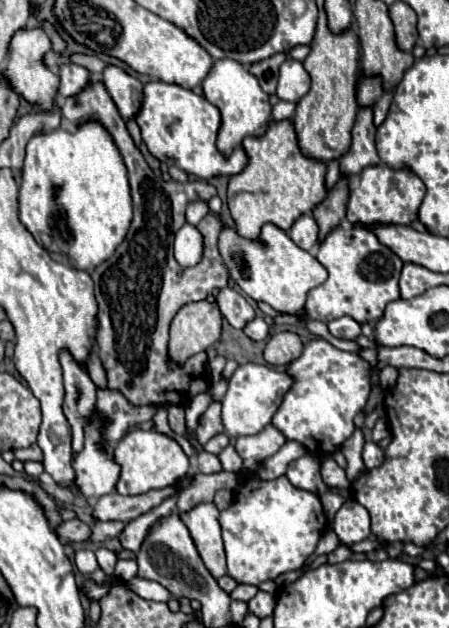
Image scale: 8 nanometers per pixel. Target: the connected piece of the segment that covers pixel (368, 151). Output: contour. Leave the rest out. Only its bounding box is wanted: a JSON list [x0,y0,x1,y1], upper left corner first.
[340,107,380,175]

